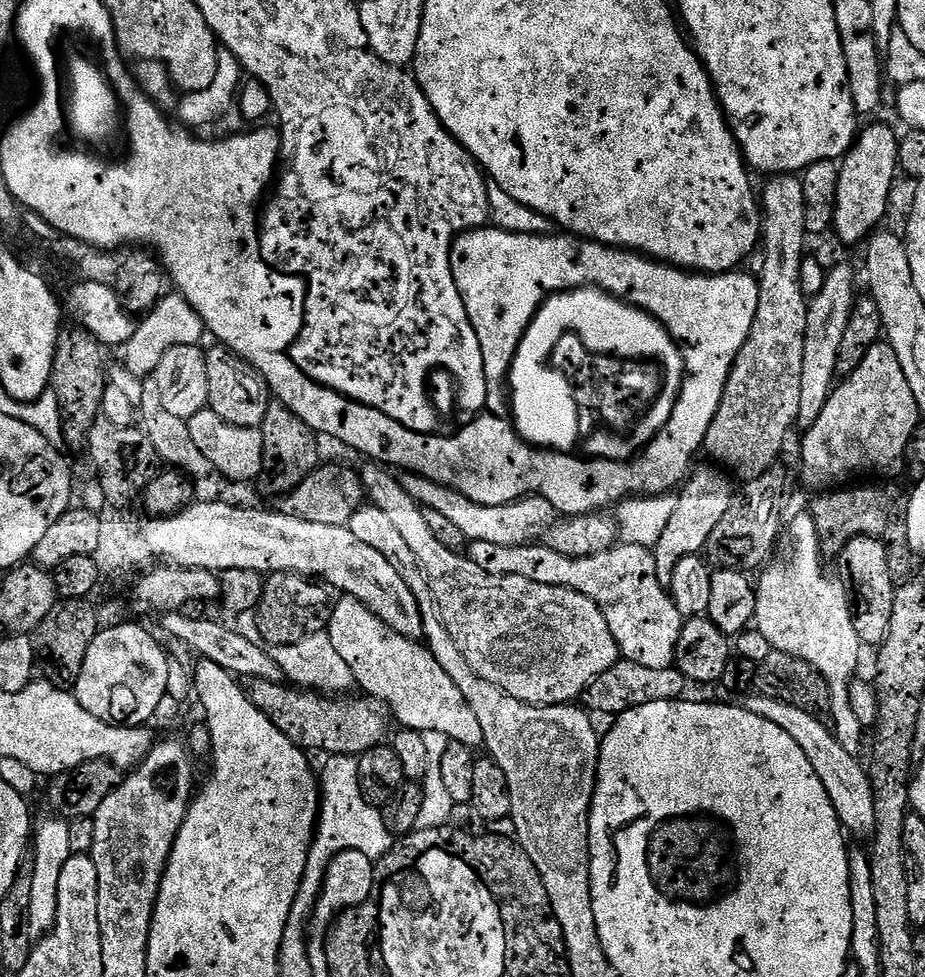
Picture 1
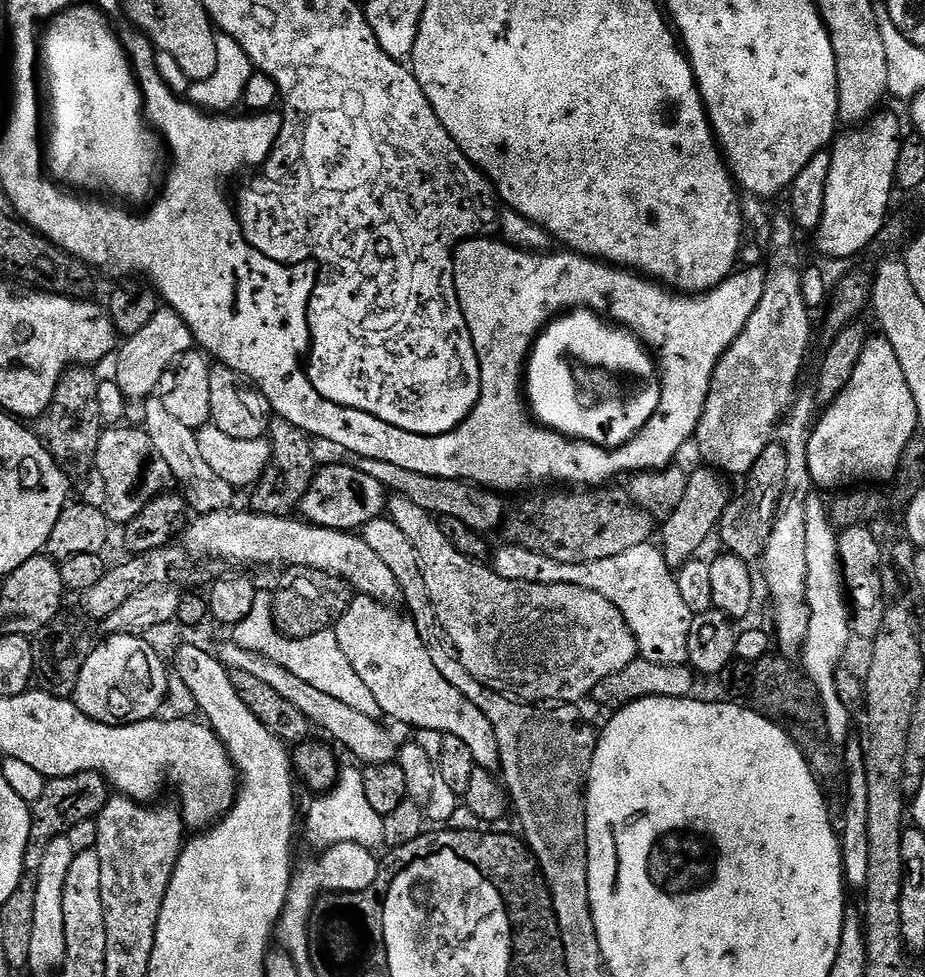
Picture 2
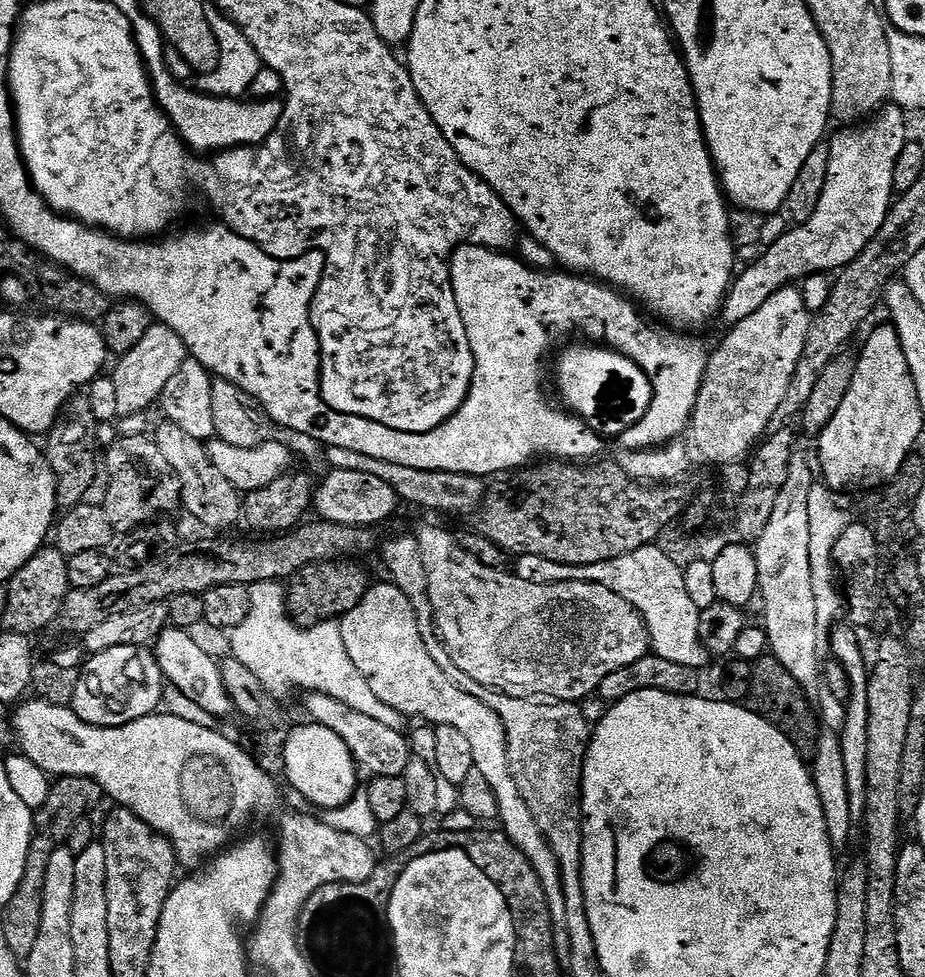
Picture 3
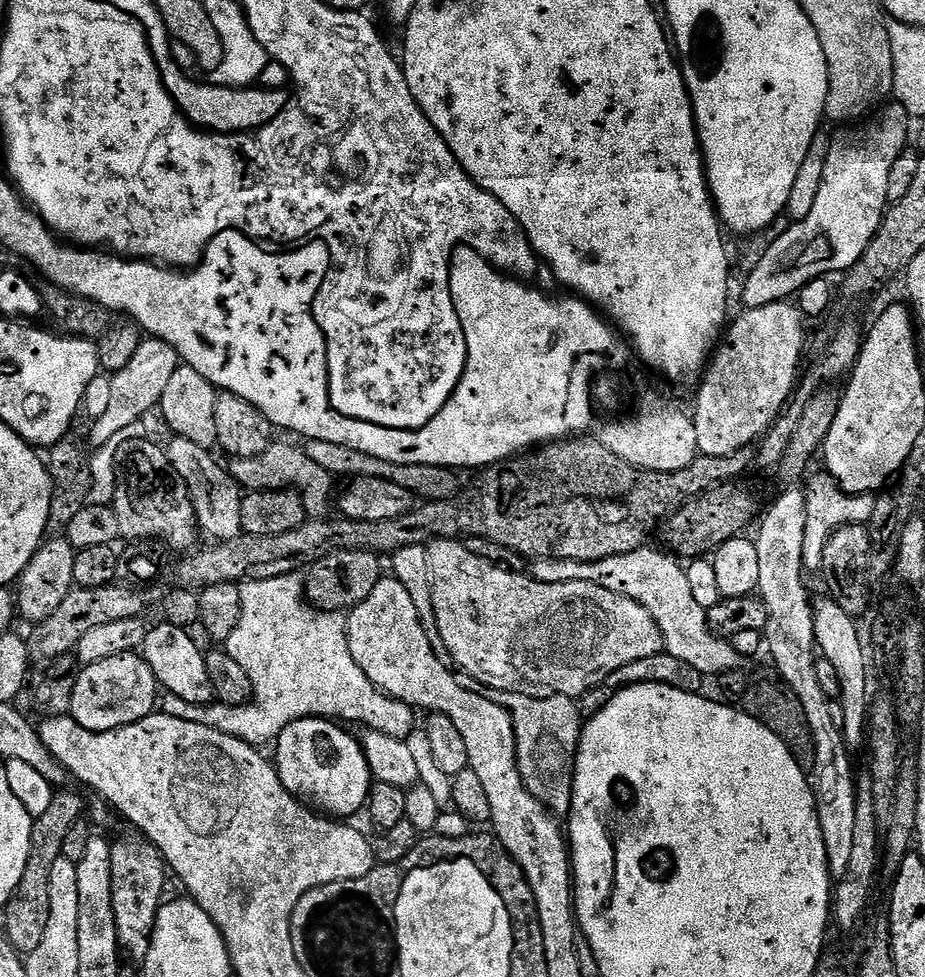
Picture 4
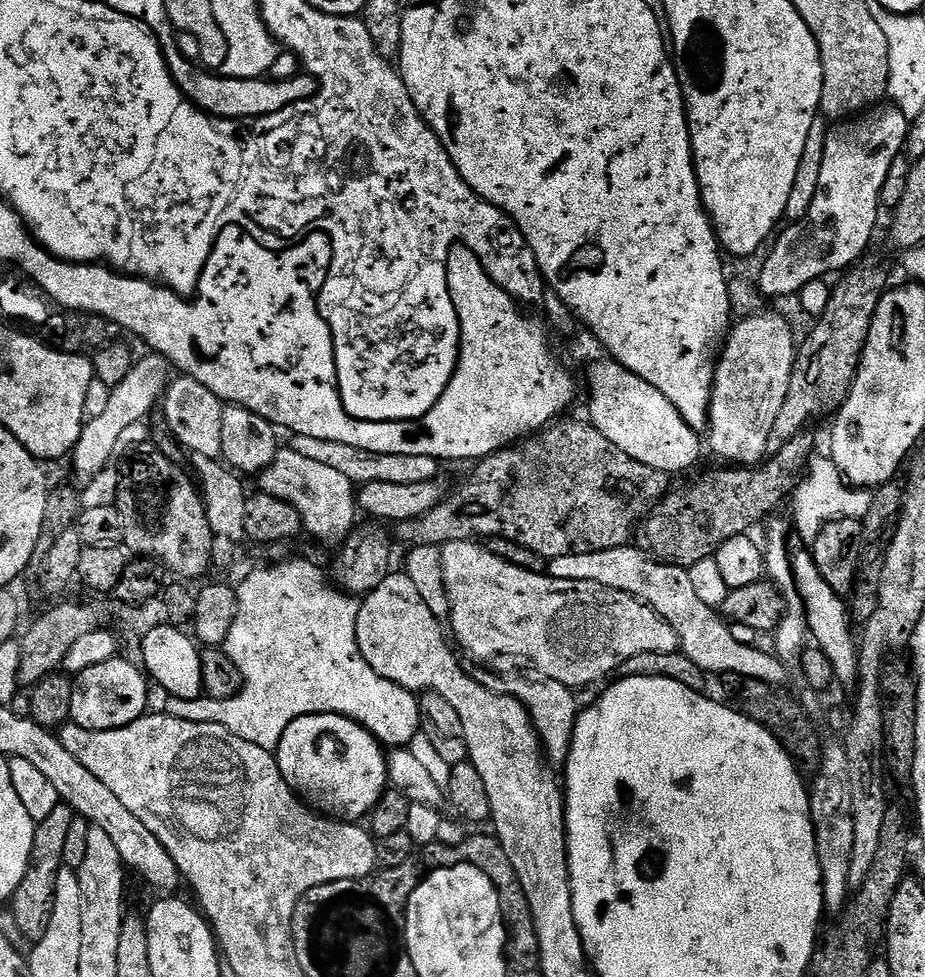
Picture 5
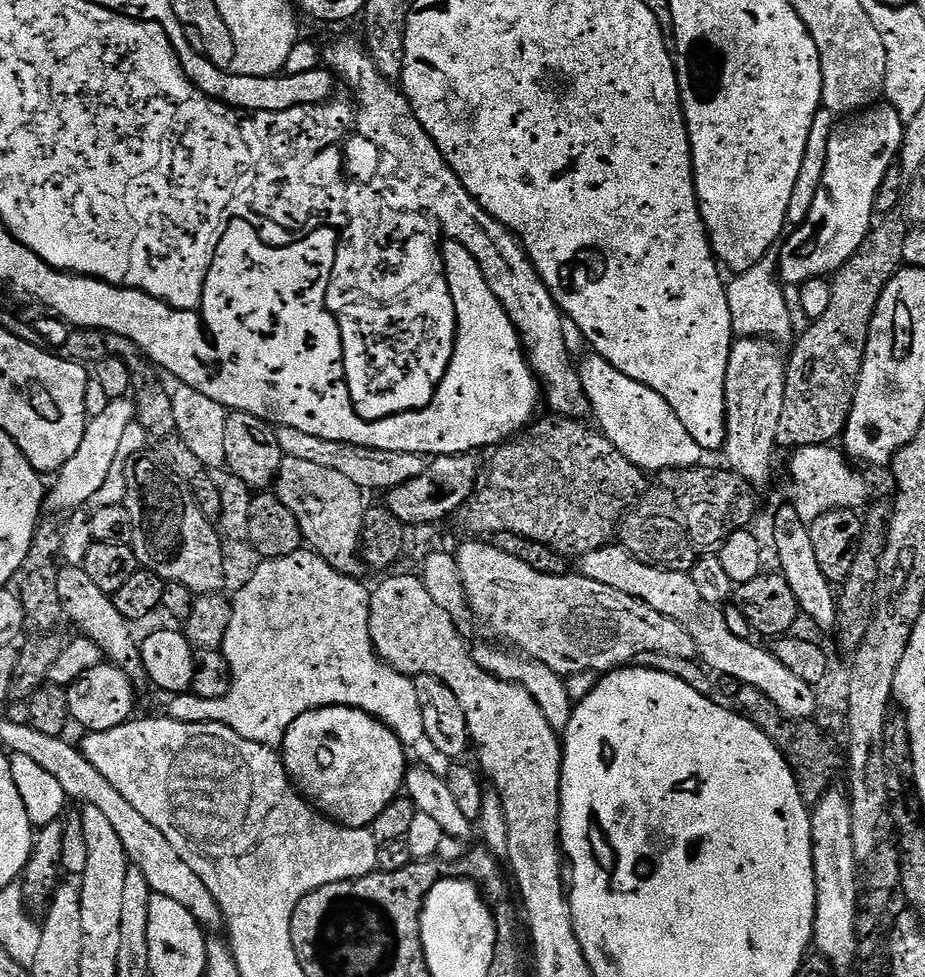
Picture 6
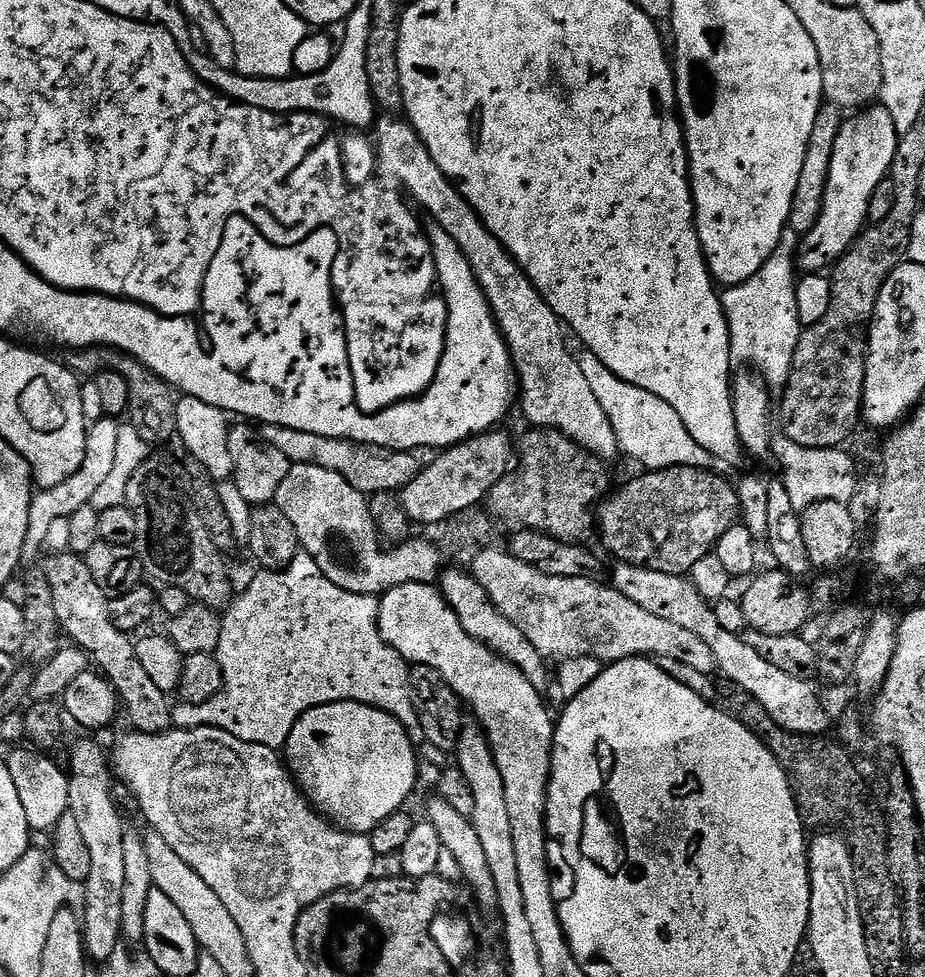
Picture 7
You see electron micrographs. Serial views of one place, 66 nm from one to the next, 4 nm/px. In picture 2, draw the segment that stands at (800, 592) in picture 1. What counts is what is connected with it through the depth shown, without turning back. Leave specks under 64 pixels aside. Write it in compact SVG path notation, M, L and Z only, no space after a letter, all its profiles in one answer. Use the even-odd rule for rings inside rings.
M814 494L804 504L806 506L806 566L808 567L808 614L810 624L808 637L802 646L804 661L802 667L818 690L822 710L824 711L824 728L837 746L848 743L854 713L846 710L842 698L838 698L838 686L834 686L836 671L845 663L844 655L848 652L848 640L853 639L850 623L850 605L844 590L844 573L840 571L838 554L837 525L833 524L829 505L824 504L823 495Z

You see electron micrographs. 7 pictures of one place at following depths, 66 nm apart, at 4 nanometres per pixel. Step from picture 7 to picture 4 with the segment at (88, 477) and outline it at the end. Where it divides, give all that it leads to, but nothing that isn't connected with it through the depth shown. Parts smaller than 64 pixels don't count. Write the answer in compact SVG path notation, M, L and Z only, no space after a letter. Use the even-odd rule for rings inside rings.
M141 339L138 351L135 352L134 358L130 358L129 365L124 366L112 376L112 391L106 414L102 414L102 418L98 418L91 425L93 442L111 445L115 435L123 427L144 420L148 416L147 412L151 408L153 411L159 405L162 393L165 392L166 385L170 383L174 370L178 370L181 366L180 355L174 350L174 346L161 340Z

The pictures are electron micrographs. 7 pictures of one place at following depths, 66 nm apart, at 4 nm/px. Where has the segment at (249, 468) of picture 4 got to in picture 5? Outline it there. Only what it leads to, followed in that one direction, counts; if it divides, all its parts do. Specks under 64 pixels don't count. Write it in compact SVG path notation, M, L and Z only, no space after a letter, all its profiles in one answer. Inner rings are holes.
M291 446L281 447L277 451L276 460L266 471L259 473L258 480L259 491L265 496L273 496L294 506L304 523L303 531L309 532L318 540L340 546L357 527L358 492L350 478L346 478L346 474L341 474L338 470L333 470L331 466L305 458Z

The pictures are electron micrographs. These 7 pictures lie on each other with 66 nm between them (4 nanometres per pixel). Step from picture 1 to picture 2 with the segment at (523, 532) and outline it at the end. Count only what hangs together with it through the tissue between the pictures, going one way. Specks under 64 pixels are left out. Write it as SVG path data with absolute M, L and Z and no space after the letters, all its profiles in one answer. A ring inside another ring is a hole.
M359 458L356 466L370 474L370 478L378 478L378 482L382 482L382 486L389 493L410 498L414 506L422 506L422 510L432 513L433 517L458 518L458 522L466 522L466 526L481 534L488 534L491 528L499 529L505 523L506 511L504 512L504 506L500 502L501 497L495 491L470 484L467 480L418 474L414 470L402 470L402 466L370 458Z

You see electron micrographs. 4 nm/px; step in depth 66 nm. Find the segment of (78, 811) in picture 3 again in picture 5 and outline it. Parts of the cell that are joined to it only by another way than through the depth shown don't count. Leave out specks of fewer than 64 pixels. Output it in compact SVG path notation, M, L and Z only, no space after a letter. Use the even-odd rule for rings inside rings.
M61 802L46 819L39 821L36 825L34 846L28 869L10 901L12 920L16 923L17 930L29 942L40 940L42 934L46 934L46 930L50 930L50 918L54 914L54 890L60 869L64 867L62 849L66 847L70 822L74 822L75 817L76 813L67 804Z

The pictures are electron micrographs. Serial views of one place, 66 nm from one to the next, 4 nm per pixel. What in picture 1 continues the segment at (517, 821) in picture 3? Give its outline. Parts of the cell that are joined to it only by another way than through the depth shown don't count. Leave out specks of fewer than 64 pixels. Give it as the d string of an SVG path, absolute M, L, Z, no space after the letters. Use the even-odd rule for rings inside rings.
M341 595L332 607L332 617L326 631L330 642L334 642L334 650L338 650L342 662L350 666L350 674L354 674L359 691L382 701L391 710L395 723L400 724L401 729L446 734L451 743L465 744L473 750L483 745L482 725L474 715L474 710L470 710L470 702L462 698L462 690L458 690L458 686L450 682L446 670L442 670L442 666L434 662L434 654L430 654L430 650L423 643L390 630L390 626L386 626L382 618L378 618L366 605L358 602L358 598L345 595Z

